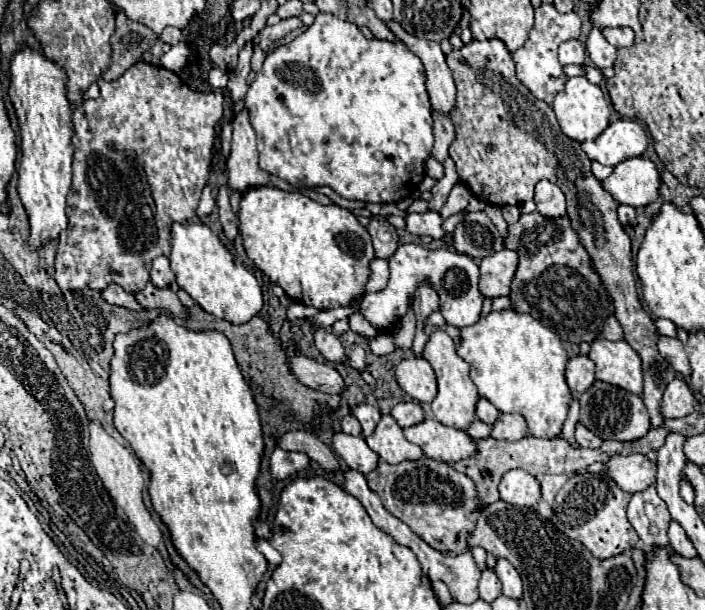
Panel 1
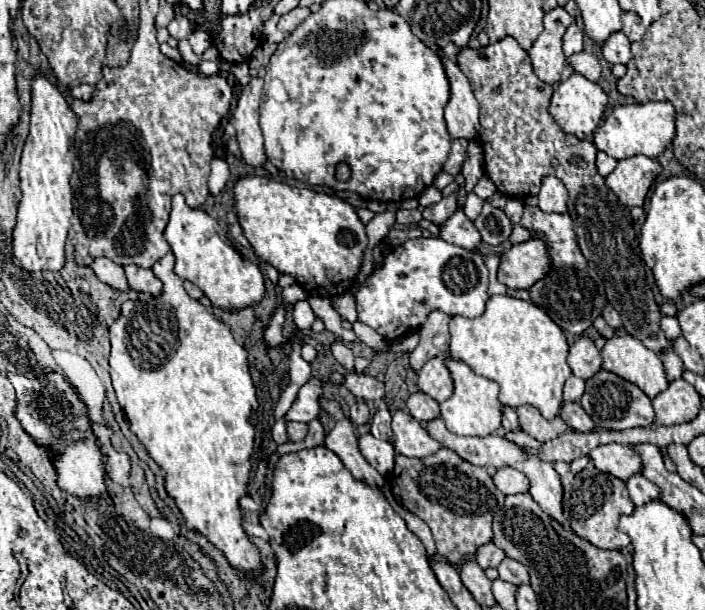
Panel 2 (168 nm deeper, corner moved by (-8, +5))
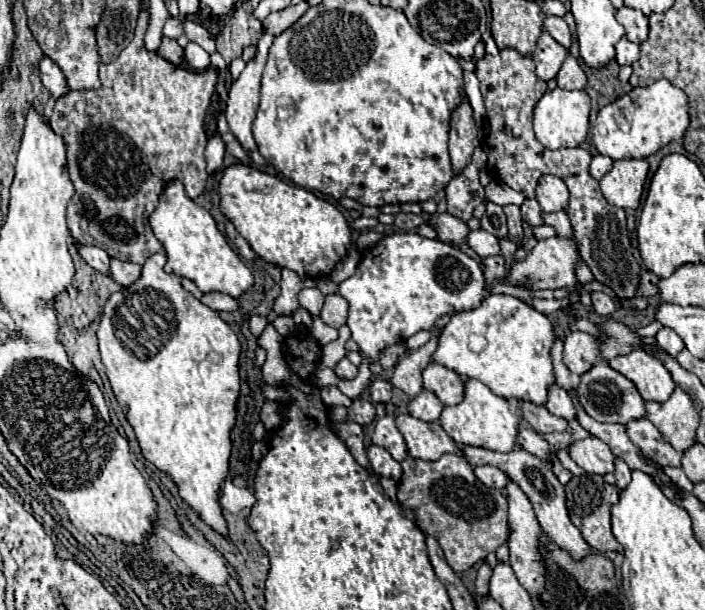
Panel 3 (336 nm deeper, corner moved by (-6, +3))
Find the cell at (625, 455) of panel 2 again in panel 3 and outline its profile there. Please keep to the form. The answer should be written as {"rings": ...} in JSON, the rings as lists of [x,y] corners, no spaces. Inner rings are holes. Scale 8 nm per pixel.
{"rings":[[[594,436],[574,442],[568,448],[568,454],[580,468],[584,468],[590,474],[614,472],[614,454],[602,440]]]}

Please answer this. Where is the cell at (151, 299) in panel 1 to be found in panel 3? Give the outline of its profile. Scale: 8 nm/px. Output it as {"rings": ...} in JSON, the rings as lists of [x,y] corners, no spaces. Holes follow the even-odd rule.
{"rings":[[[110,260],[110,276],[120,284],[120,286],[130,286],[138,276],[140,276],[142,266],[134,262],[122,262],[122,260]]]}

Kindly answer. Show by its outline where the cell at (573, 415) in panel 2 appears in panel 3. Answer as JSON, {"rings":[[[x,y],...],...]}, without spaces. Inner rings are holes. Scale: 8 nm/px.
{"rings":[[[552,384],[548,388],[548,402],[546,402],[546,408],[554,414],[554,416],[560,416],[560,418],[566,418],[566,420],[574,420],[576,418],[576,408],[572,404],[572,398],[568,396],[568,392],[564,388],[560,388],[558,384]]]}

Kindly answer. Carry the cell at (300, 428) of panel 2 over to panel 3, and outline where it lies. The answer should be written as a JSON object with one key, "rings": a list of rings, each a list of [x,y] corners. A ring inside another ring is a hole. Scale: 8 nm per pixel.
{"rings":[[[266,400],[264,404],[262,404],[262,410],[260,410],[260,420],[264,422],[264,426],[266,426],[266,430],[274,430],[280,422],[282,422],[282,418],[280,418],[280,414],[278,414],[278,404],[276,402],[272,402],[272,400]]]}

